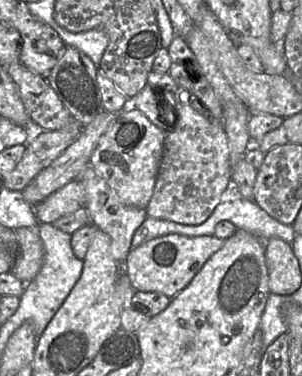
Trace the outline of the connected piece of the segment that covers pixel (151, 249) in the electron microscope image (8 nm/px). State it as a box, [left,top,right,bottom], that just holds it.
[124,234,226,298]

